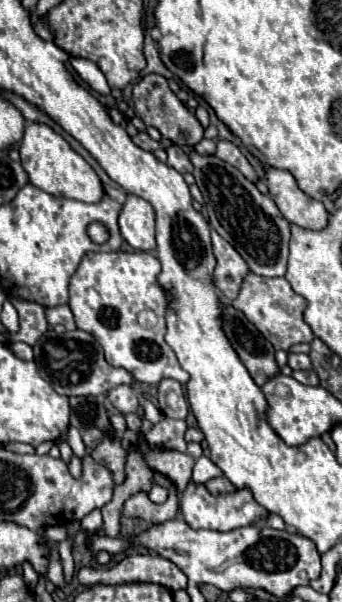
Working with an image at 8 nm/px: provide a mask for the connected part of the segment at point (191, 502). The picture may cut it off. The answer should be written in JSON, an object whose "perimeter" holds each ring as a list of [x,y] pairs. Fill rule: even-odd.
{"perimeter":[[[190,483],[188,489],[182,495],[182,513],[190,527],[194,529],[205,528],[211,530],[228,531],[228,527],[243,527],[266,517],[264,507],[260,507],[248,489],[236,489],[236,493],[230,495],[212,495],[204,489],[204,485]]]}

